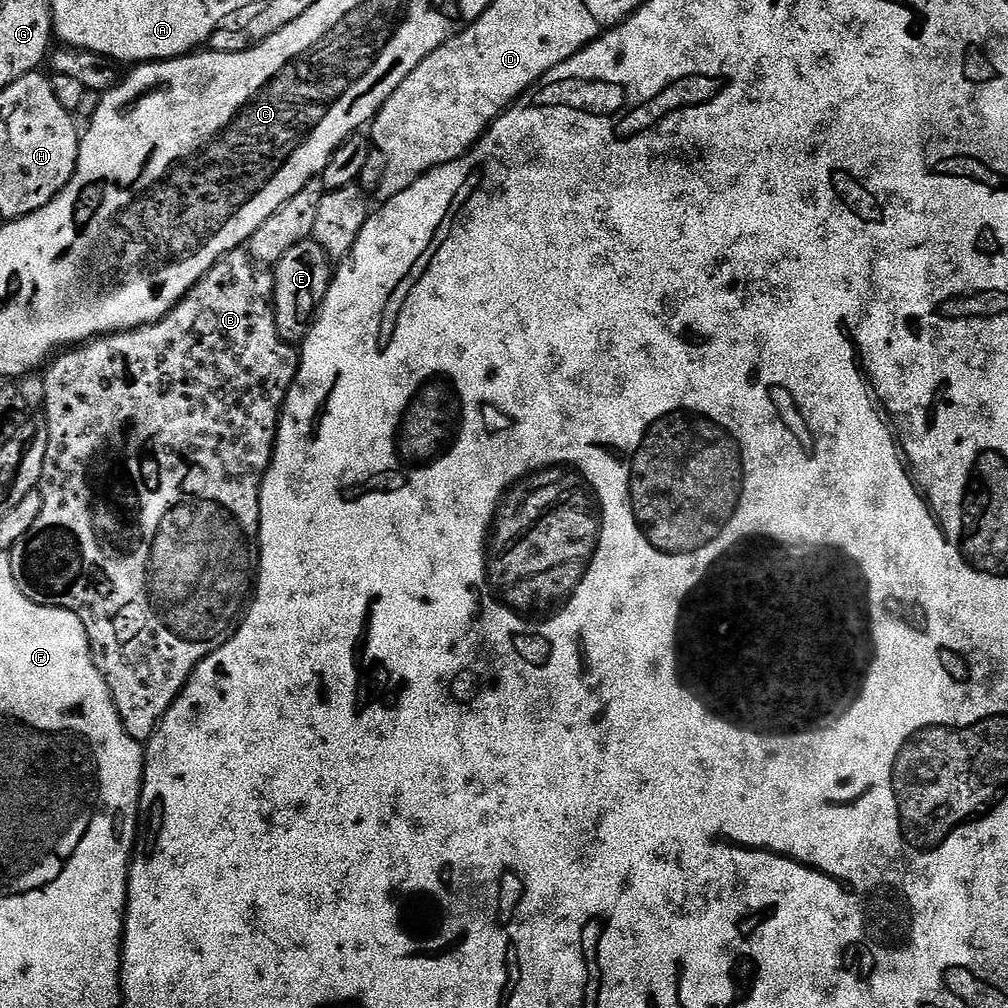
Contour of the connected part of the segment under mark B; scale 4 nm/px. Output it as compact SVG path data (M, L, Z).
M237 250L226 254L220 261L210 269L202 279L196 283L186 295L174 307L172 311L158 322L148 324L145 328L131 328L128 332L114 332L110 336L101 336L94 340L89 340L87 344L69 347L61 351L43 369L42 377L45 384L45 404L42 409L43 419L48 421L48 441L46 442L46 462L42 462L42 478L40 479L39 494L42 498L42 514L38 514L38 522L26 530L24 537L12 547L8 556L10 570L18 590L30 598L38 606L50 606L51 608L61 608L70 610L82 618L82 626L86 626L88 635L88 645L92 661L97 670L102 674L102 678L108 687L108 693L112 696L112 701L116 707L118 718L130 734L130 738L147 742L156 733L160 719L167 714L170 706L178 698L178 694L186 686L186 682L192 677L193 670L208 657L214 650L218 650L233 636L240 628L240 622L246 615L246 609L250 604L250 597L254 592L254 573L258 568L258 541L260 538L260 487L264 484L264 475L268 472L268 467L272 461L272 452L276 449L276 432L280 428L280 412L284 409L284 400L288 397L290 386L296 380L296 371L300 368L300 354L293 345L289 344L278 334L276 325L276 303L274 302L274 286L276 277L267 267L255 263L247 251Z

